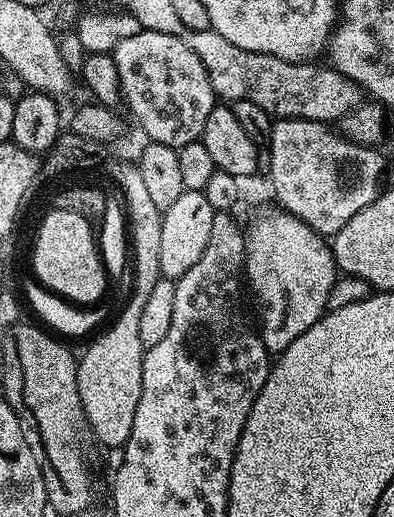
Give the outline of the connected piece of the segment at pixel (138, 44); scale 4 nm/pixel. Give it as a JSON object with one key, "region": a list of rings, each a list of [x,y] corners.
{"region":[[[141,28],[133,36],[125,36],[125,40],[115,46],[113,57],[117,64],[122,105],[127,105],[128,112],[135,117],[136,124],[148,134],[146,137],[150,141],[179,150],[185,144],[202,139],[205,120],[209,120],[209,112],[213,112],[217,104],[217,95],[209,84],[205,64],[197,60],[197,52],[193,52],[193,48],[185,44],[185,40],[181,40],[176,34]]]}

